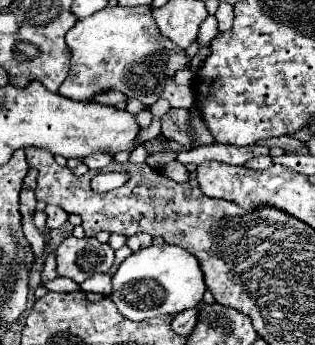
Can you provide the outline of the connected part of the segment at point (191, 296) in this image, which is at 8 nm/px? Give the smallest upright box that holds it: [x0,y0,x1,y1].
[112,245,206,321]

